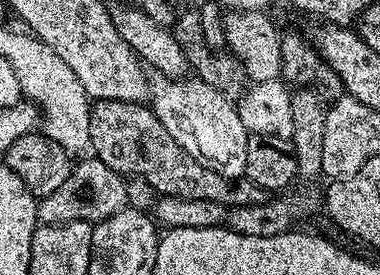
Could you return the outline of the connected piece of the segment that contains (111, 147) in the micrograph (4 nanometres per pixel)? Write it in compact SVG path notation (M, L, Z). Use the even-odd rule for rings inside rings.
M96 100L91 105L89 135L94 156L121 176L149 183L160 196L215 202L229 209L262 205L271 196L270 190L259 187L249 178L231 182L184 151L144 102Z

